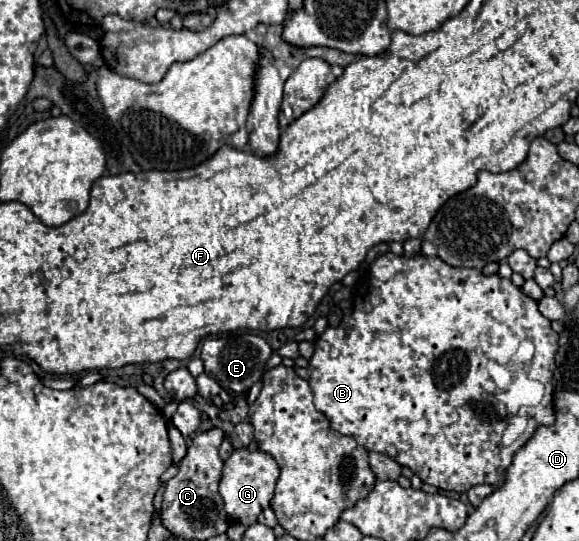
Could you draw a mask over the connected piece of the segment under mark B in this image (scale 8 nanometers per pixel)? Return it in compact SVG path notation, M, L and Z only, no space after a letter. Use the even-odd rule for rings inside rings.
M392 252L378 256L378 260L370 266L370 274L366 278L366 282L362 282L358 296L356 296L356 310L352 312L352 316L344 318L340 322L340 326L336 328L328 328L324 334L320 334L314 342L314 356L310 358L308 370L310 370L310 386L314 392L314 404L320 412L324 412L330 418L330 424L334 430L338 430L344 436L354 438L358 444L362 444L366 450L376 450L382 452L390 458L394 458L400 466L408 466L422 482L436 486L440 490L448 490L448 492L468 492L468 488L476 486L476 484L500 484L506 476L506 470L512 462L512 456L534 436L538 426L550 426L554 422L554 406L552 406L552 388L548 386L548 394L540 400L538 406L534 406L534 414L528 414L528 428L526 432L510 446L500 448L498 442L502 438L502 430L504 430L504 406L500 406L494 398L484 398L484 394L492 394L498 392L498 388L494 386L494 382L490 380L488 374L488 362L496 362L498 360L498 352L496 348L500 348L504 338L516 338L518 342L522 342L524 338L530 340L534 344L534 348L550 348L550 360L542 358L542 356L534 356L532 364L554 364L554 354L558 350L558 334L552 330L550 320L544 318L538 312L538 304L536 300L528 298L520 288L516 288L510 280L500 278L498 274L492 276L484 276L480 270L476 268L454 268L448 266L444 260L440 258L424 258L424 256L416 256L416 258L406 258L406 256L394 256Z

